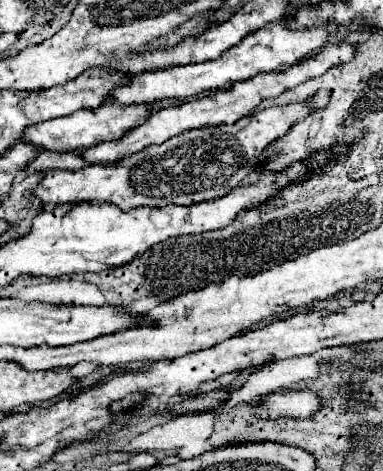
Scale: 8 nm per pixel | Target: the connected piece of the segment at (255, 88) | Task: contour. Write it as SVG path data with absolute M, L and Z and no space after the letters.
M326 42L322 46L322 50L318 52L318 56L310 58L310 60L302 60L302 64L294 64L294 66L288 66L280 72L268 72L268 74L258 74L250 80L244 80L244 82L238 82L234 84L232 88L228 90L218 90L214 92L212 96L206 96L206 98L200 98L200 100L192 100L192 102L186 102L182 106L168 106L168 108L162 108L154 114L150 114L150 118L146 120L146 124L130 130L128 134L124 134L122 138L113 141L102 142L98 146L92 146L88 150L84 150L84 158L92 164L114 164L134 154L134 152L140 152L144 150L146 146L152 146L152 144L162 144L166 142L168 138L172 136L178 136L182 134L184 130L192 130L192 128L206 128L206 126L220 126L220 124L234 124L236 120L244 118L246 114L254 112L256 106L266 100L266 98L276 98L280 96L284 90L290 90L310 78L316 78L316 76L322 76L324 72L328 72L332 66L338 66L338 64L344 64L344 62L350 62L354 58L354 52L356 52L356 44L350 44L350 42Z

